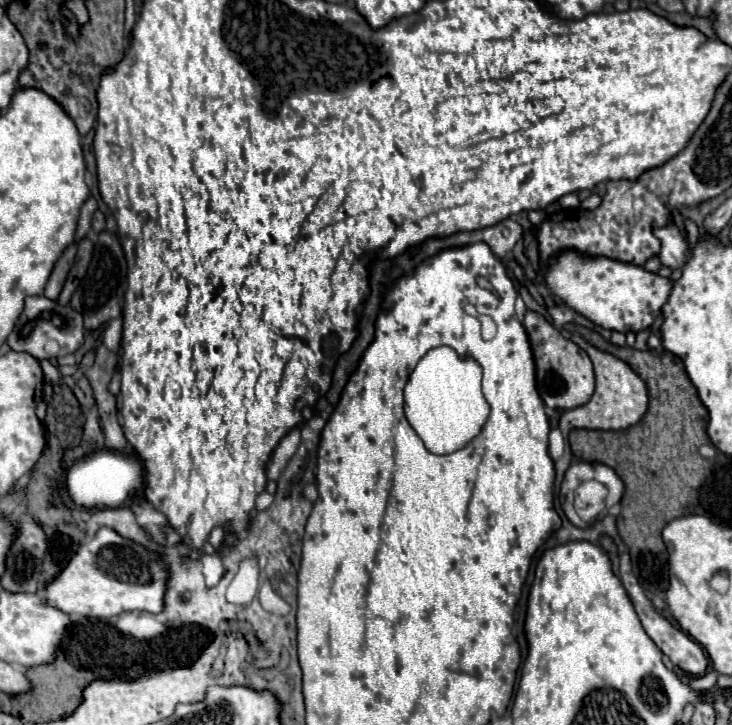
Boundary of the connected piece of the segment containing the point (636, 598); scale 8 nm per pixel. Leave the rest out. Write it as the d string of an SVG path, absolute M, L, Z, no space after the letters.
M622 554L622 556L620 556L620 578L622 578L622 582L624 582L624 588L628 590L628 596L630 596L632 602L634 602L636 614L638 614L638 618L640 618L640 622L642 622L646 634L656 642L656 646L658 646L658 648L672 660L672 664L678 666L682 672L686 672L686 674L690 674L690 676L702 676L702 674L706 672L706 668L708 668L708 658L706 658L702 646L700 646L698 642L694 642L686 632L682 632L678 626L674 626L670 620L666 620L664 616L660 616L660 614L654 610L652 600L646 598L642 586L638 584L636 576L632 574L632 566L630 566L630 556L628 556L628 554Z

